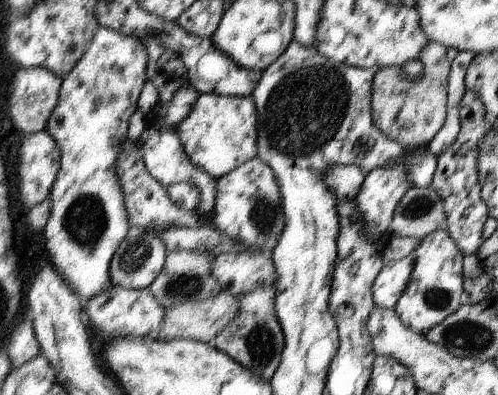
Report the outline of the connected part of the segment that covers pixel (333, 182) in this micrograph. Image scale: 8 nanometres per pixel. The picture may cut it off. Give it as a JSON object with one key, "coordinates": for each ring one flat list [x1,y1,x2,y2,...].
{"coordinates":[[337,165,326,170,325,182,337,199,354,199,364,183,366,172,357,165]]}

